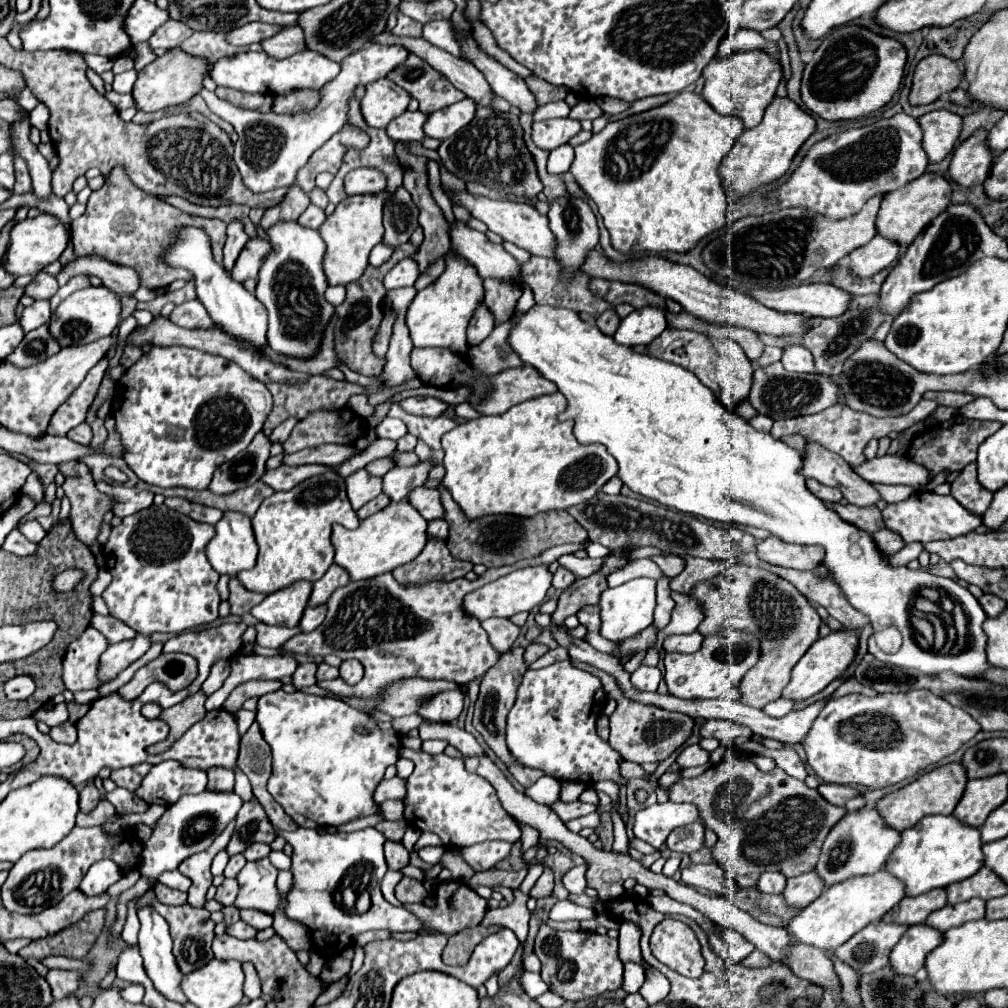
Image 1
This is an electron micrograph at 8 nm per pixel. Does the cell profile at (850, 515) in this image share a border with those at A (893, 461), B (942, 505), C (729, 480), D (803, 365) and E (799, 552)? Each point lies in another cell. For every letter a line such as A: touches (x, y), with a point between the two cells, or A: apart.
A: apart
B: touches (883, 518)
C: touches (847, 521)
D: apart
E: apart

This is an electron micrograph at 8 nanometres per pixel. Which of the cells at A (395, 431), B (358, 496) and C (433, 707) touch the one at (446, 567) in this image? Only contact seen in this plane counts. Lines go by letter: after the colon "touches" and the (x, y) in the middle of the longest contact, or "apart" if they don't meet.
A: apart
B: apart
C: apart

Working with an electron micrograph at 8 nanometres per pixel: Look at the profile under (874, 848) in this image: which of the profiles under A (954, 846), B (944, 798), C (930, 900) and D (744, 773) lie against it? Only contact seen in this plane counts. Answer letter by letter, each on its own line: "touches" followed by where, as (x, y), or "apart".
A: touches (891, 850)
B: touches (883, 821)
C: apart
D: touches (826, 837)

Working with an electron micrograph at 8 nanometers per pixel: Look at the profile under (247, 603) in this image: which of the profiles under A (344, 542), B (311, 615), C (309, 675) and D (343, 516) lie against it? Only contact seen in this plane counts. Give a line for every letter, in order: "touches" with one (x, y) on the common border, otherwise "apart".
A: apart
B: apart
C: apart
D: touches (248, 589)

